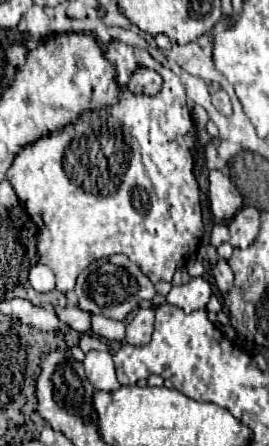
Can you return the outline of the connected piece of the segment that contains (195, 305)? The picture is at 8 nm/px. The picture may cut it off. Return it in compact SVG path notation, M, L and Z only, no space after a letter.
M192 277L188 283L172 287L172 291L166 295L166 301L170 305L184 309L186 313L192 313L196 309L204 309L210 295L210 283L204 277Z

